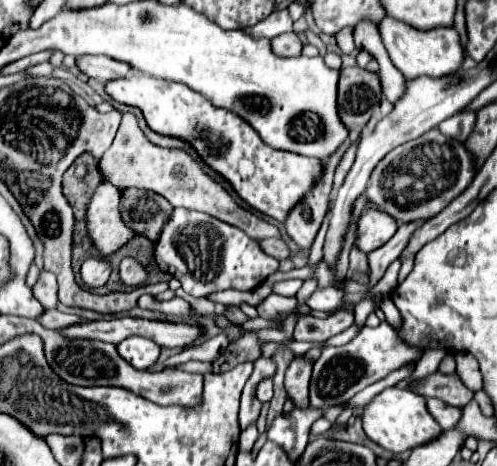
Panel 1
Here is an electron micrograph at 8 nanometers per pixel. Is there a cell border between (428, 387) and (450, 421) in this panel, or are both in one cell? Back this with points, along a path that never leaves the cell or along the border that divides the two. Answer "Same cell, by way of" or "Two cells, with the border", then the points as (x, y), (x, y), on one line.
Two cells, with the border (426, 398), (441, 399), (442, 401), (444, 401), (444, 403), (449, 403), (454, 407), (463, 408)

